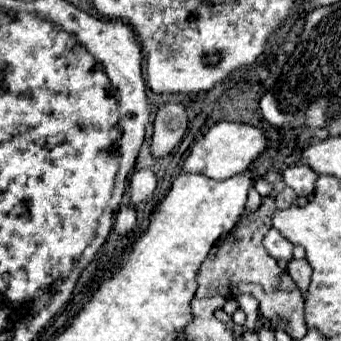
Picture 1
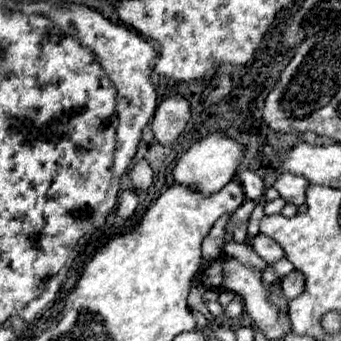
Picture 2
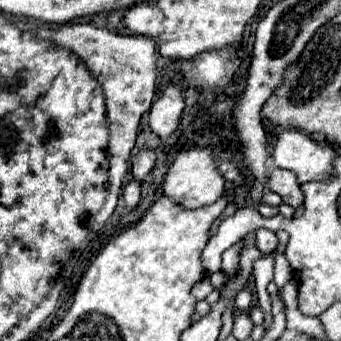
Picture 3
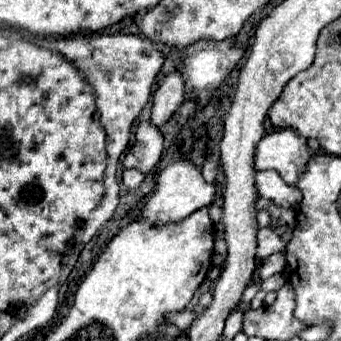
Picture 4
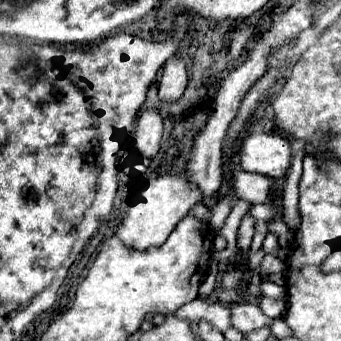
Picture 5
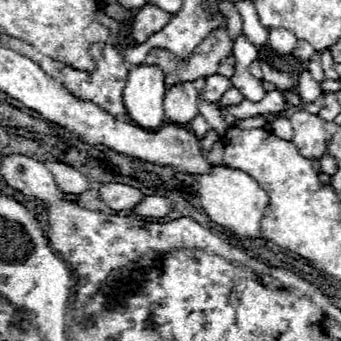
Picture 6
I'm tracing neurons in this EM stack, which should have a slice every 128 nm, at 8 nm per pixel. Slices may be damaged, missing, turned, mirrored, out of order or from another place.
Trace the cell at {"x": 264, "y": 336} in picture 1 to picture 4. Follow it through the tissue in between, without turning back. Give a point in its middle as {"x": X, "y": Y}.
{"x": 233, "y": 323}

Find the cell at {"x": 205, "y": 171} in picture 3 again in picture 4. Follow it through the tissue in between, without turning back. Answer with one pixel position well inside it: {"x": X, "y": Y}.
{"x": 181, "y": 189}

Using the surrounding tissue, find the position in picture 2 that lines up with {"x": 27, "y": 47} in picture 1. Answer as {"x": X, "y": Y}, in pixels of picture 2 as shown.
{"x": 33, "y": 41}

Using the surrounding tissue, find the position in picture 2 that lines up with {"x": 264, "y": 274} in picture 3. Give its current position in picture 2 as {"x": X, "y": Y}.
{"x": 259, "y": 278}

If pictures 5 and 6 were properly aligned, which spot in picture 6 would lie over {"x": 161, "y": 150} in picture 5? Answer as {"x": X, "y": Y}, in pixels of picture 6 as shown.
{"x": 151, "y": 182}

